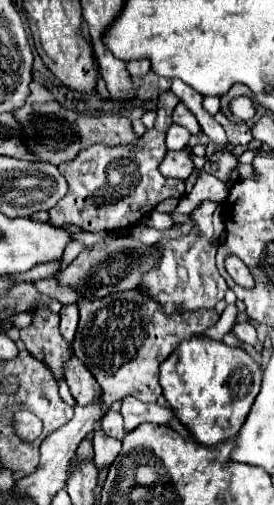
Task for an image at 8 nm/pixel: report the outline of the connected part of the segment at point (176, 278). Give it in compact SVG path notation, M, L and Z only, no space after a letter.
M204 202L198 210L192 212L192 220L198 226L198 232L192 230L188 236L180 240L160 240L160 264L150 270L142 284L138 286L144 294L156 300L164 312L182 310L198 310L198 308L214 308L218 300L224 298L228 286L216 268L216 250L218 244L212 244L212 214L216 210L214 202Z

